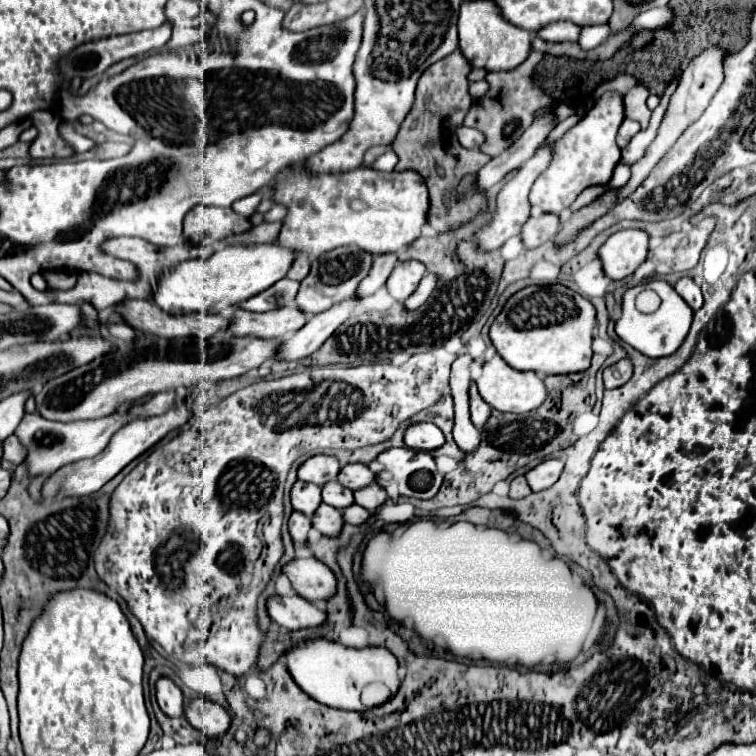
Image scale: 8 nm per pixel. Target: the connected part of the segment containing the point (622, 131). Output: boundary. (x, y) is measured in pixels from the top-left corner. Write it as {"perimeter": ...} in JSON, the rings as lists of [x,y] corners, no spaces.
{"perimeter":[[[625,119],[619,127],[619,133],[617,133],[617,145],[619,149],[627,147],[627,143],[631,141],[631,137],[641,129],[641,125],[637,121],[631,121],[631,119]]]}

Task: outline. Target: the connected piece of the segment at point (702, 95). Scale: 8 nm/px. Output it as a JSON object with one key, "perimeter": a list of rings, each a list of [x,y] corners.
{"perimeter":[[[711,47],[711,49],[705,49],[699,57],[695,57],[689,67],[683,71],[681,75],[681,81],[675,89],[675,93],[671,95],[669,99],[669,105],[665,109],[665,115],[663,115],[663,121],[657,129],[657,137],[653,139],[653,143],[647,147],[645,155],[635,161],[631,165],[631,177],[629,181],[623,185],[623,187],[617,187],[617,189],[611,189],[617,193],[617,203],[621,203],[623,199],[627,199],[627,195],[631,195],[631,191],[635,191],[639,187],[639,183],[649,175],[649,171],[655,167],[655,163],[669,151],[669,147],[677,141],[677,137],[695,121],[701,117],[701,113],[707,109],[707,105],[711,103],[713,95],[717,93],[719,85],[723,83],[723,51],[719,47]]]}

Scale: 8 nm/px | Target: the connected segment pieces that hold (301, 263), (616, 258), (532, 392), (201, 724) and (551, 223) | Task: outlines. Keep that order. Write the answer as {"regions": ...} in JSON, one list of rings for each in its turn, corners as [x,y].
{"regions":[[[[299,255],[297,259],[295,259],[295,263],[291,263],[291,271],[287,271],[287,277],[289,279],[297,279],[297,281],[303,281],[305,277],[307,277],[307,273],[309,273],[309,257],[305,257],[305,255]]],[[[627,229],[613,233],[597,251],[605,275],[613,281],[629,277],[647,259],[647,243],[645,231]]],[[[495,355],[491,361],[483,363],[481,375],[475,379],[475,383],[479,387],[481,397],[493,409],[503,411],[503,413],[525,413],[525,411],[531,411],[531,409],[539,407],[545,401],[545,397],[547,397],[545,385],[537,377],[537,373],[531,373],[531,371],[525,371],[525,373],[523,371],[515,371],[499,355]]],[[[199,697],[191,705],[187,705],[185,717],[195,729],[199,729],[203,735],[213,737],[213,739],[223,737],[231,727],[229,713],[221,705],[209,701],[209,699],[203,699],[203,697]]],[[[543,213],[539,217],[531,217],[521,227],[521,241],[527,249],[535,249],[557,235],[559,219],[551,213]]]]}

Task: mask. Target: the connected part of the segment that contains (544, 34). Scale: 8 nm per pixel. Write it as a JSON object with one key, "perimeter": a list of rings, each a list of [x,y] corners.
{"perimeter":[[[557,21],[557,23],[549,23],[541,27],[539,31],[533,31],[533,35],[545,41],[577,41],[579,29],[581,27],[571,21]]]}

